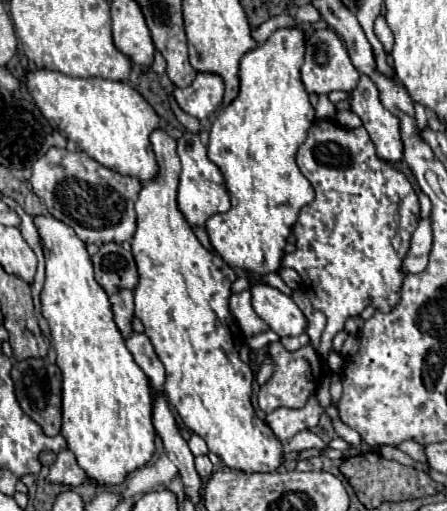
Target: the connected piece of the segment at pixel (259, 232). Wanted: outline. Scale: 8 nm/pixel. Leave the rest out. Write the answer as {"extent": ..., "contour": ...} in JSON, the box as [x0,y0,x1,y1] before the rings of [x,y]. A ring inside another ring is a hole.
{"extent":[205,28,315,274],"contour":[[[283,28],[277,30],[265,44],[253,48],[241,58],[239,78],[241,88],[237,98],[223,106],[209,130],[209,160],[219,166],[225,176],[227,192],[231,196],[231,210],[225,214],[215,214],[205,222],[205,230],[209,234],[211,246],[225,260],[227,266],[249,272],[249,274],[269,274],[281,268],[283,248],[287,244],[287,236],[291,234],[293,224],[297,222],[299,210],[309,204],[315,196],[311,182],[301,174],[295,154],[305,142],[307,130],[315,120],[315,108],[309,102],[309,94],[301,84],[301,64],[305,54],[303,32],[299,28]]]}

